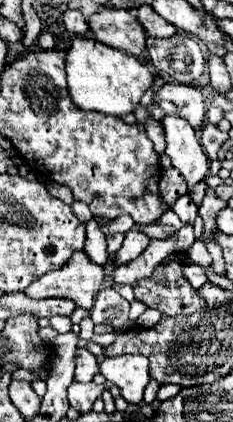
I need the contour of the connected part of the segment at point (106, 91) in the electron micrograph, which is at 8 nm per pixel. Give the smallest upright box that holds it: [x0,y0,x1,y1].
[66,37,154,117]

